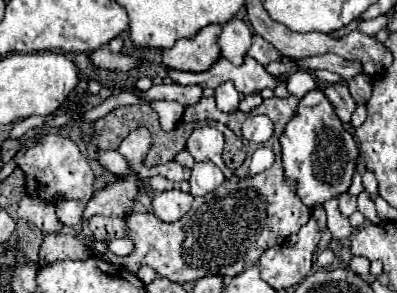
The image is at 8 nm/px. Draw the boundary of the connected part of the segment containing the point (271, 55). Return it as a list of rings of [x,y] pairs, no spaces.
[[[254,34],[254,42],[252,42],[252,48],[248,50],[248,56],[252,56],[254,60],[258,60],[260,64],[270,64],[270,62],[282,58],[280,50],[276,50],[270,42],[266,42],[258,34]]]

